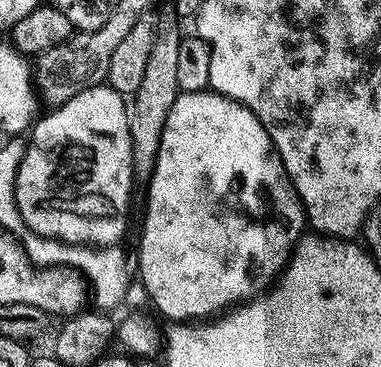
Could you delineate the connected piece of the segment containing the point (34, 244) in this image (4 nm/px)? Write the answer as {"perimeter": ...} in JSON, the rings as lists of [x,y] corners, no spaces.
{"perimeter":[[[35,234],[29,235],[27,238],[29,239],[28,240],[28,248],[27,248],[27,244],[26,244],[27,259],[29,261],[31,261],[31,263],[33,265],[35,265],[35,267],[37,269],[40,269],[40,270],[75,270],[90,285],[90,300],[91,300],[91,303],[92,303],[92,300],[94,303],[96,303],[93,305],[95,305],[95,307],[97,309],[113,310],[112,308],[118,307],[119,304],[122,303],[123,300],[127,298],[127,296],[128,296],[128,260],[129,260],[129,264],[130,264],[130,256],[129,256],[129,253],[127,256],[127,254],[123,252],[123,250],[122,250],[123,247],[120,247],[120,246],[96,246],[96,247],[92,247],[92,246],[81,246],[78,244],[64,244],[61,242],[61,240],[50,240],[50,239],[46,238],[45,236],[37,236]]]}

